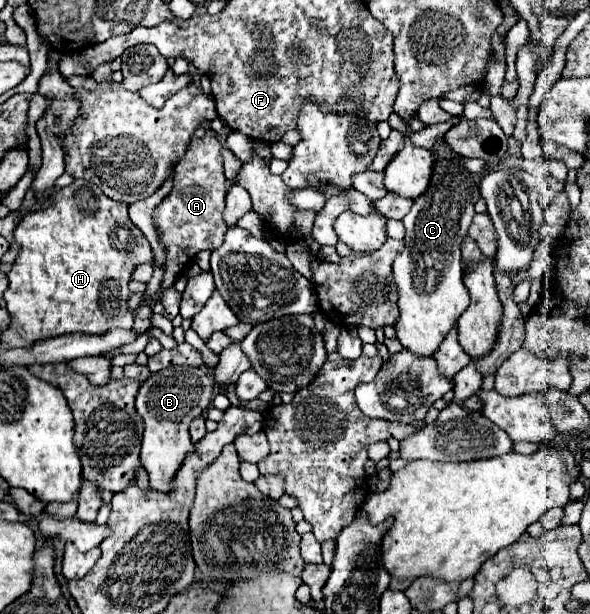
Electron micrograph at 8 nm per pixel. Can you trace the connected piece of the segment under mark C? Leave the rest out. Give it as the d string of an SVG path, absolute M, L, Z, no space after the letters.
M439 140L435 148L437 148L437 152L435 152L437 162L435 162L435 170L431 176L431 184L429 184L427 192L413 202L411 212L403 218L403 224L407 230L405 250L393 262L393 276L395 276L395 284L399 288L399 312L401 312L401 318L395 324L397 340L403 344L403 348L413 352L415 356L433 356L435 348L439 348L439 344L443 342L443 336L447 336L447 332L451 332L451 328L455 328L455 320L459 320L459 316L463 314L463 310L469 304L469 292L463 284L463 274L461 274L459 244L467 234L467 228L475 216L473 206L481 196L473 174L467 172L461 164L447 160L455 152L445 144L445 140Z

